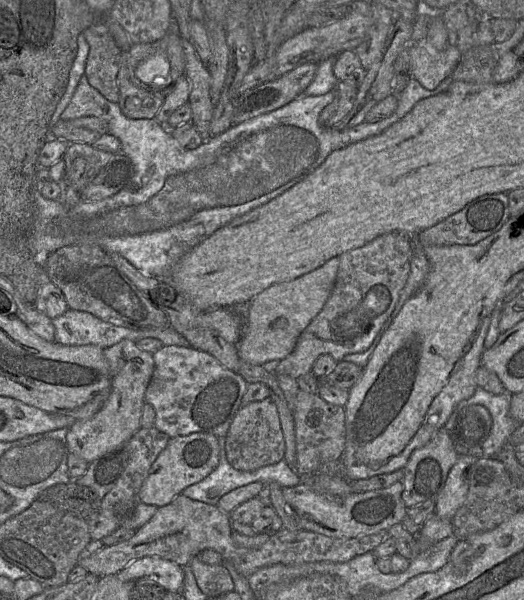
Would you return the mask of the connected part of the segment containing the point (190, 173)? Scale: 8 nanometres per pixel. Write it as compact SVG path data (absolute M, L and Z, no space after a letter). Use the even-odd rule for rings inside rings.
M448 76L437 87L429 90L411 78L397 96L398 105L392 115L375 123L362 122L344 130L319 123L323 109L335 100L335 89L319 96L298 96L276 110L232 125L222 134L206 139L193 150L181 147L171 131L156 119L129 119L122 113L118 102L106 99L111 109L102 111L102 120L108 124L108 134L120 141L121 153L131 160L134 167L132 180L119 193L109 198L100 201L81 200L72 208L66 208L57 200L45 199L37 186L33 196L35 219L28 239L29 250L40 266L44 266L48 255L59 248L95 244L106 252L119 253L147 276L166 278L185 254L218 229L294 186L313 172L331 152L383 132L410 112L417 102L445 91L451 82L452 78Z

